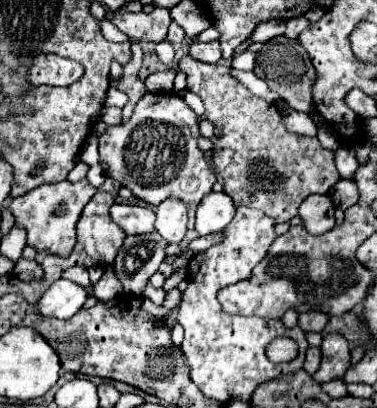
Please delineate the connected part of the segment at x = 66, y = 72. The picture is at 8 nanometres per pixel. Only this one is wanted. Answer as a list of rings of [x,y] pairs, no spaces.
[[[39,54],[37,58],[33,58],[33,66],[29,68],[29,82],[33,82],[33,86],[68,86],[83,74],[84,68],[78,62],[55,54]]]

